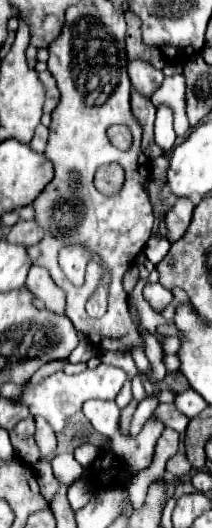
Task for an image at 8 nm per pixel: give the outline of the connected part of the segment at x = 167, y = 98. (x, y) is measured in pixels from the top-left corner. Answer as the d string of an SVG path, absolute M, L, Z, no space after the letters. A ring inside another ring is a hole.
M184 75L166 77L162 87L150 98L154 105L168 105L174 115L174 131L178 137L188 135L188 119L186 119L186 81Z

